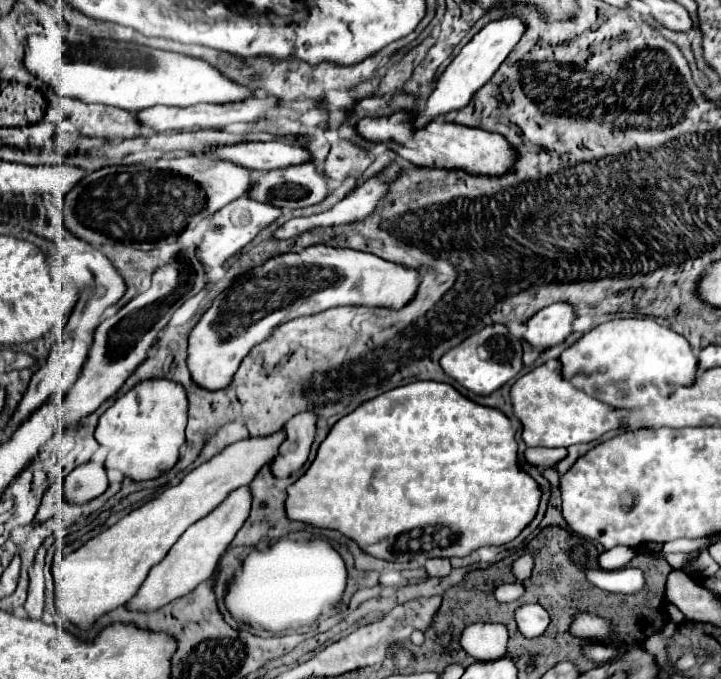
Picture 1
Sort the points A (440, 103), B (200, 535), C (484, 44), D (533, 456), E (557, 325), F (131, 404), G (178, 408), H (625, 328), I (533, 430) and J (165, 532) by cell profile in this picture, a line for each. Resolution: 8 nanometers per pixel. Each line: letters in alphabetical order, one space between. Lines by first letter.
A C
B
D
E
F G
H
I
J

